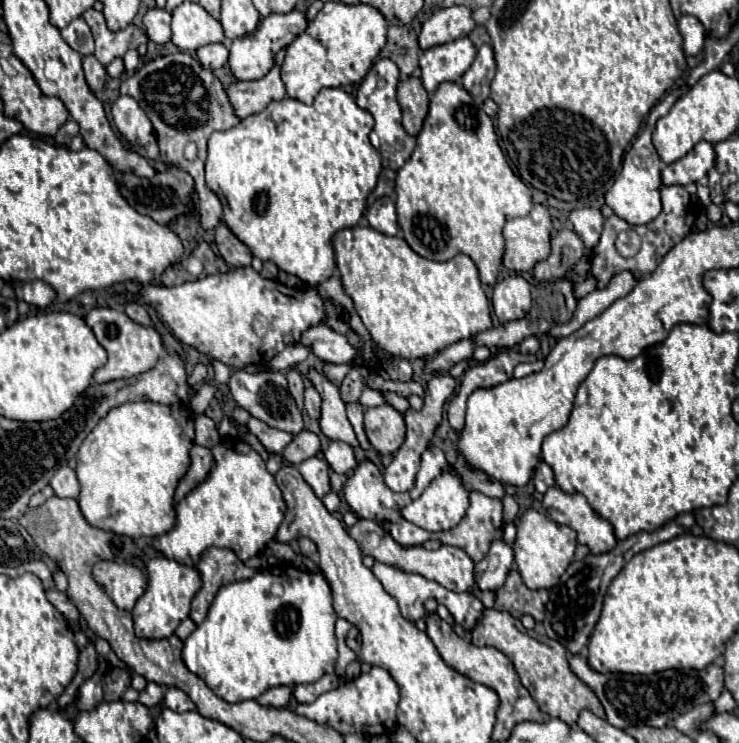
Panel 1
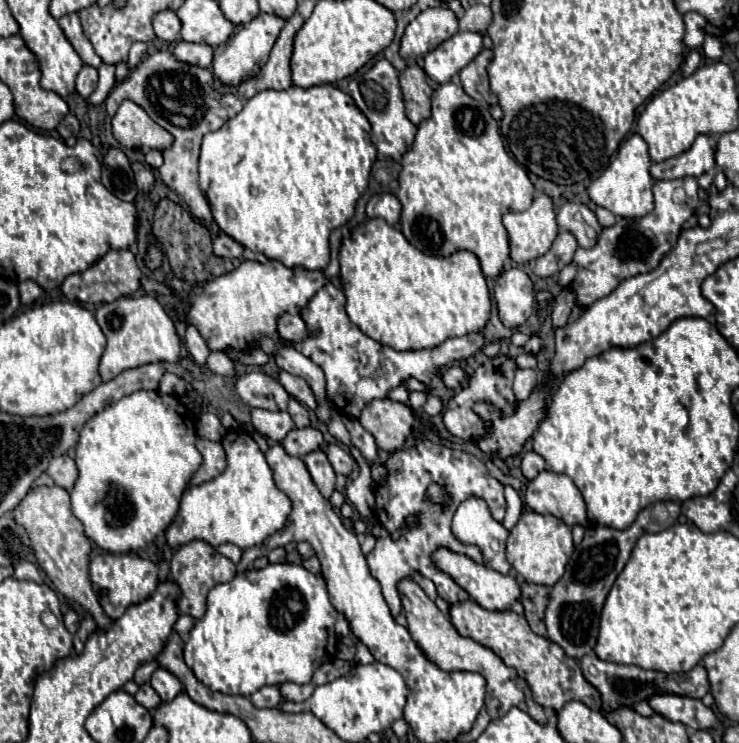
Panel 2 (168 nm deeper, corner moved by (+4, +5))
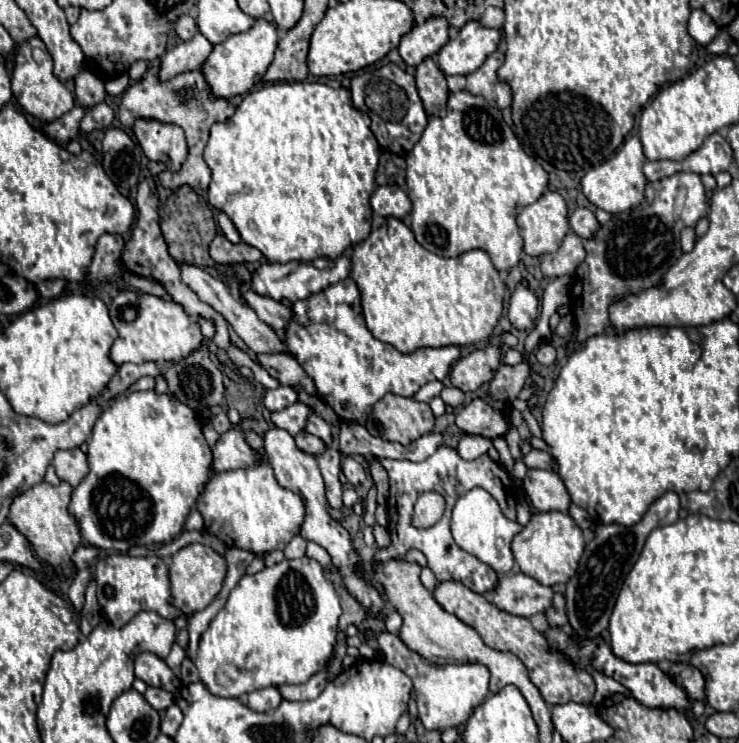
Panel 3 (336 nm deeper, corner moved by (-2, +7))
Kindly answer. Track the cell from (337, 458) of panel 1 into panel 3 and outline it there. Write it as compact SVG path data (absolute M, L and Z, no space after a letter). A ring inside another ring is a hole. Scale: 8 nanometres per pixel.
M344 456L344 460L342 460L342 472L348 478L348 482L354 484L354 486L358 486L358 484L362 484L366 480L364 466L356 458L352 458L352 456Z

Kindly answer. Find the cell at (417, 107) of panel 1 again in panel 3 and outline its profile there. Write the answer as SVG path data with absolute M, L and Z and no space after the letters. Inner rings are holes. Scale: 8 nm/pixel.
M426 58L422 64L416 66L414 78L416 78L416 88L422 98L426 114L428 116L444 116L448 86L446 86L446 76L440 72L436 62L432 58Z

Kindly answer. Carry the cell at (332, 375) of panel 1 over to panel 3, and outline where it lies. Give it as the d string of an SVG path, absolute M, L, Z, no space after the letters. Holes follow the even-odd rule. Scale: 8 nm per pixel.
M352 278L340 280L326 290L312 294L290 306L292 320L286 328L286 344L306 374L316 382L318 396L348 422L362 424L372 406L388 392L414 396L414 392L432 380L444 380L448 368L460 358L460 346L418 348L402 354L390 344L376 340L364 326L360 310L360 292Z

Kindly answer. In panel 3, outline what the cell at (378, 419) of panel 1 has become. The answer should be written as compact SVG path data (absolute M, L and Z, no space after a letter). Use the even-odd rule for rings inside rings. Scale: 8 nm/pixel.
M394 394L378 400L378 404L374 404L374 412L370 412L370 416L366 420L366 430L372 436L378 436L388 442L400 442L402 446L414 442L422 434L428 434L432 428L434 428L434 414L428 404L416 402L414 398L394 396Z

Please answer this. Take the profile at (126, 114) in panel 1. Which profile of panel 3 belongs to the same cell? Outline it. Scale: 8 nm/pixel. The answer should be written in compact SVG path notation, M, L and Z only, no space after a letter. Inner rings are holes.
M138 118L132 126L132 132L150 160L162 160L168 164L168 170L176 172L186 160L188 148L184 130L176 124L166 124L154 118Z

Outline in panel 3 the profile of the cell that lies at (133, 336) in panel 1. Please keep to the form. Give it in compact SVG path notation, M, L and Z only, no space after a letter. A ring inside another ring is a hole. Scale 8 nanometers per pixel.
M124 290L112 300L108 310L110 310L112 324L118 330L118 338L114 340L110 350L110 358L118 366L126 362L142 364L150 360L178 362L186 358L192 350L196 350L202 342L198 324L190 320L190 316L176 302L168 302L168 300L156 298L152 294L142 294L136 290Z

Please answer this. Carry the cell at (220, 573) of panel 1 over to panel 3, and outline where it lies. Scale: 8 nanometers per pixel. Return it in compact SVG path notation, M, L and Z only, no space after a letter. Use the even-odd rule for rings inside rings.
M188 544L172 556L170 562L170 590L174 598L174 606L184 614L194 614L204 610L222 590L226 578L226 558L202 544Z

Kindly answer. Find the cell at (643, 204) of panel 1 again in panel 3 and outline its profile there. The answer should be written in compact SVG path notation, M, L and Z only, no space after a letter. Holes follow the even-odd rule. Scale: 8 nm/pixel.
M628 136L622 144L622 148L616 152L616 156L596 168L592 168L584 178L582 178L582 192L584 196L598 208L610 212L610 214L618 214L618 212L626 212L634 206L638 206L642 202L642 192L646 186L646 176L642 172L646 162L646 156L642 152L642 142L638 136Z

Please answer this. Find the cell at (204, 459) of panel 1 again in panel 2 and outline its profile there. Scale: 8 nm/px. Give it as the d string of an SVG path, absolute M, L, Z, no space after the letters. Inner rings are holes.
M198 438L196 448L204 456L204 462L198 468L198 472L192 476L190 484L200 484L200 482L206 482L206 480L212 480L226 470L226 452L224 452L222 442Z

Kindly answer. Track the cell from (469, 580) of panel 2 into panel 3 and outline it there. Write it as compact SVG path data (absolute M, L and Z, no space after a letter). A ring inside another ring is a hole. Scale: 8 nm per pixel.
M522 572L498 578L496 586L488 594L496 608L526 618L542 614L552 604L552 588Z

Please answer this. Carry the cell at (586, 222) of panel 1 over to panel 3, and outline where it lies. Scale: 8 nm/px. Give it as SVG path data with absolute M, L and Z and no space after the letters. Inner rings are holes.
M578 206L578 208L570 214L568 222L570 222L570 228L572 228L578 236L582 236L582 238L594 236L594 232L600 228L594 212L588 210L588 208L582 208L582 206Z

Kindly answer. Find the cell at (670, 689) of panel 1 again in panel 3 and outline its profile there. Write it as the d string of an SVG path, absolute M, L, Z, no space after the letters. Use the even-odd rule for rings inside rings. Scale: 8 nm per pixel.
M692 668L692 676L690 678L678 678L680 686L684 686L684 690L688 692L690 700L704 700L706 692L704 692L704 676Z

